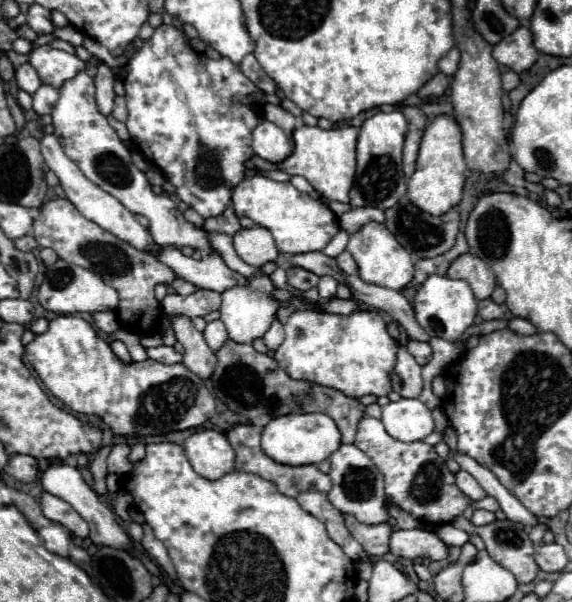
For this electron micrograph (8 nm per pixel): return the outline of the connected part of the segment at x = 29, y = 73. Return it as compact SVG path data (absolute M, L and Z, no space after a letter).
M24 63L16 69L16 81L18 81L18 87L24 89L26 93L30 93L30 95L42 85L36 69L30 63Z

